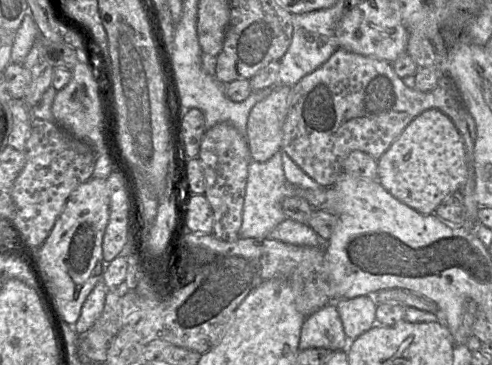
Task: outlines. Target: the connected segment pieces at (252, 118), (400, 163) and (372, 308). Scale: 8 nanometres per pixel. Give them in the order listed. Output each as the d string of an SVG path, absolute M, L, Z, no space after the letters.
M277 84L269 96L253 106L247 121L247 142L252 160L265 162L282 149L291 88Z
M437 109L416 117L378 159L378 181L396 199L428 215L442 201L459 191L468 174L463 139L451 119Z
M374 295L335 301L347 338L352 341L376 324L378 303Z

